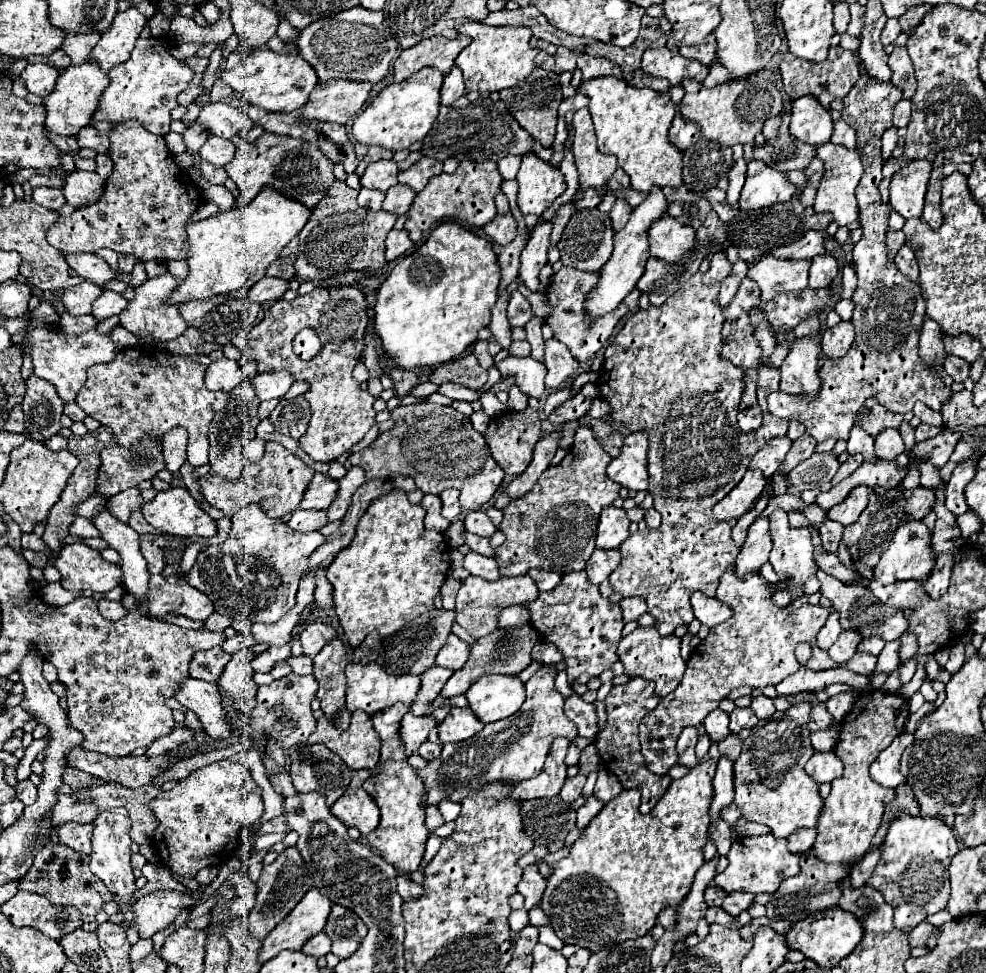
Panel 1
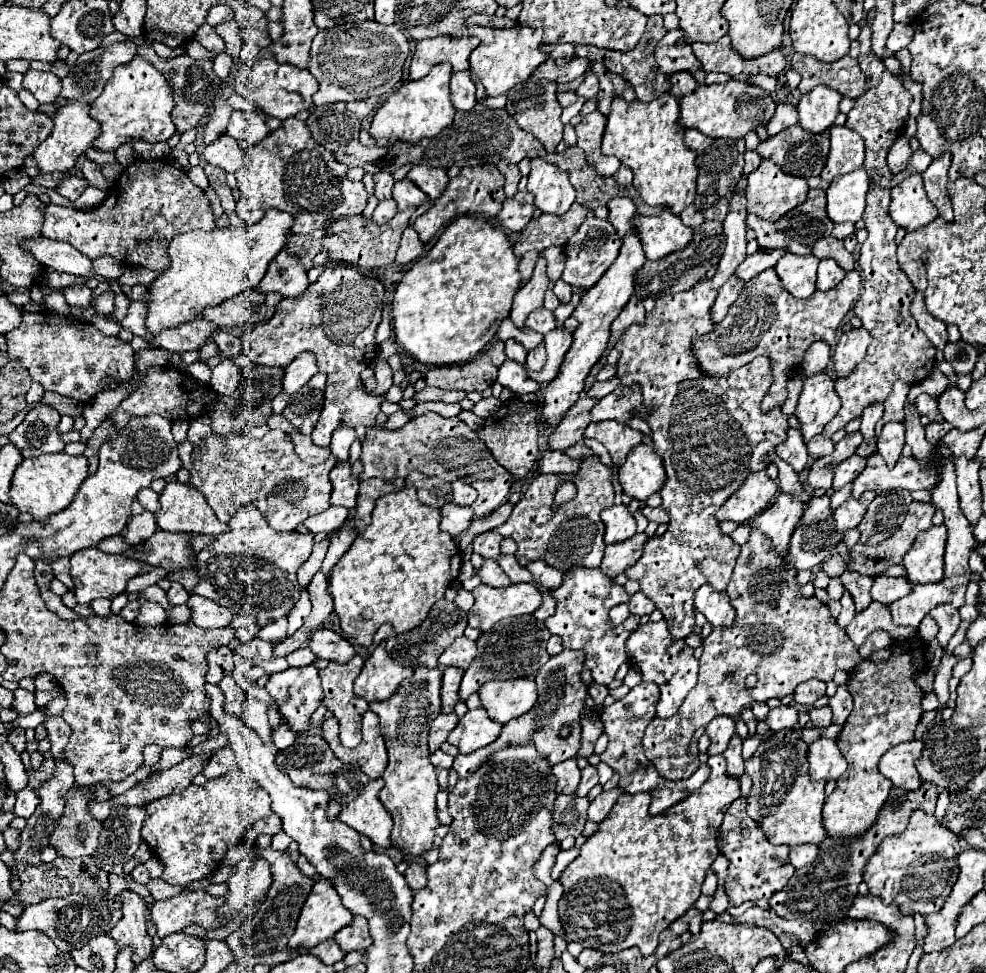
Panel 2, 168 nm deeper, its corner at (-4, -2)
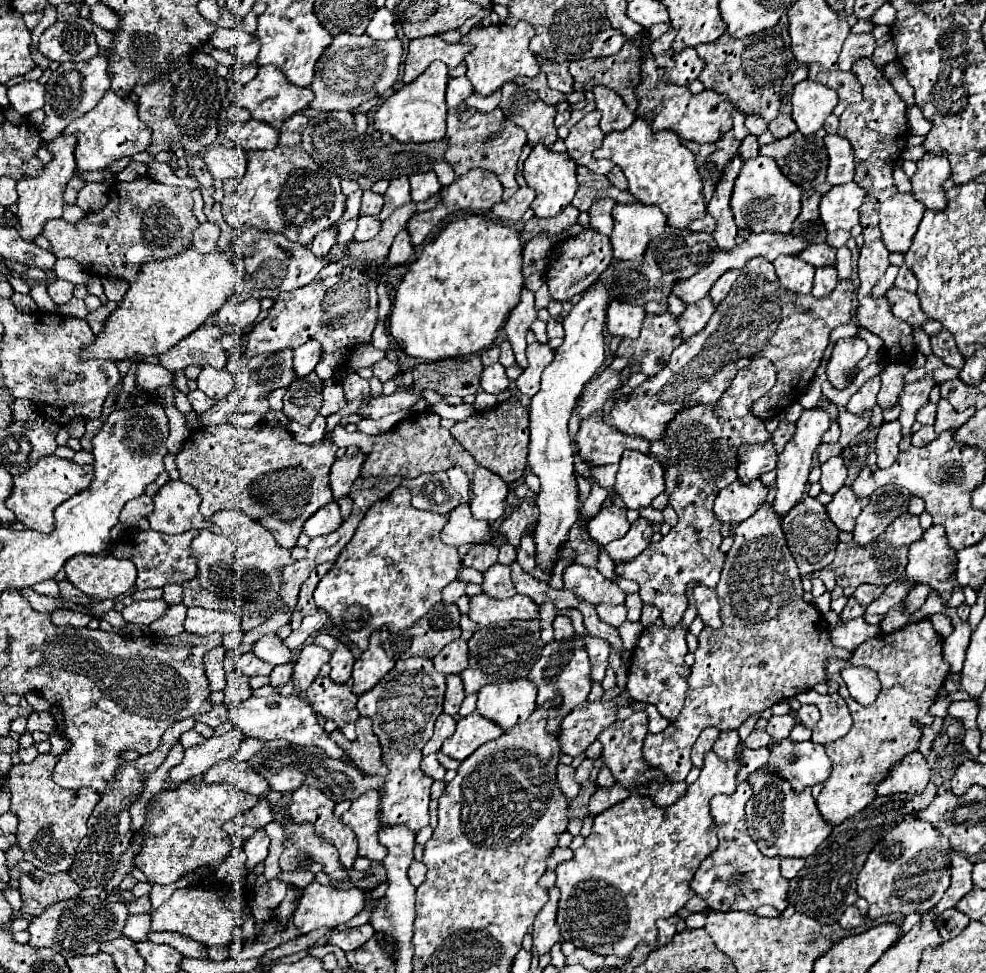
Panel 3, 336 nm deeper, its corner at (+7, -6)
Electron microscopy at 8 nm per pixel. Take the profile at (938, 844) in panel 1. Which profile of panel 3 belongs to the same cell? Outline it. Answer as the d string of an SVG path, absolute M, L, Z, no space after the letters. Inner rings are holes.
M907 816L903 822L891 828L891 832L887 832L879 844L875 844L857 876L857 894L869 902L867 916L875 920L891 912L929 912L949 888L949 862L951 846L947 836L915 816Z

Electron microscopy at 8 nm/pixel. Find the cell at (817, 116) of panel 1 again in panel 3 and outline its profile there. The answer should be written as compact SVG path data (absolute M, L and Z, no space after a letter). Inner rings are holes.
M809 80L799 82L791 96L793 120L797 124L797 130L805 136L815 134L823 126L827 116L833 112L837 102L837 94L827 86Z

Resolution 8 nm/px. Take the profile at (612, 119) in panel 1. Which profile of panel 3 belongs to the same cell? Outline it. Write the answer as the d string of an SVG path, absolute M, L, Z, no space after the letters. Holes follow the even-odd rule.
M637 116L633 124L621 132L607 132L603 144L595 150L595 158L613 160L623 170L629 182L629 192L641 204L659 206L667 216L667 224L673 228L685 228L693 218L701 218L707 212L693 152L681 144L675 132L653 132L651 120L643 116Z

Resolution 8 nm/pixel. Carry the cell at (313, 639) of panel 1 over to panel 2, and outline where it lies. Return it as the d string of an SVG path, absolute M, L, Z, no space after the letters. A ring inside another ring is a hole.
M318 628L312 638L310 638L310 650L316 654L316 658L326 658L338 664L346 664L352 660L356 654L354 646L342 638L340 634L328 630L328 628Z

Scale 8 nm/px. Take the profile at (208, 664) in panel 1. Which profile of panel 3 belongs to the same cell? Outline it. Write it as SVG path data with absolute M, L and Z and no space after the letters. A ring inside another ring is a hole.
M213 648L203 656L205 672L209 678L209 690L225 690L225 672L223 672L223 656L225 648Z

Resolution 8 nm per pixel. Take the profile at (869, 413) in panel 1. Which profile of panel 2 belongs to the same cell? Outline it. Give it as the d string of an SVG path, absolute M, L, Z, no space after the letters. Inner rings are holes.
M898 380L890 392L890 396L884 400L884 422L904 422L904 400L910 392L910 384Z

